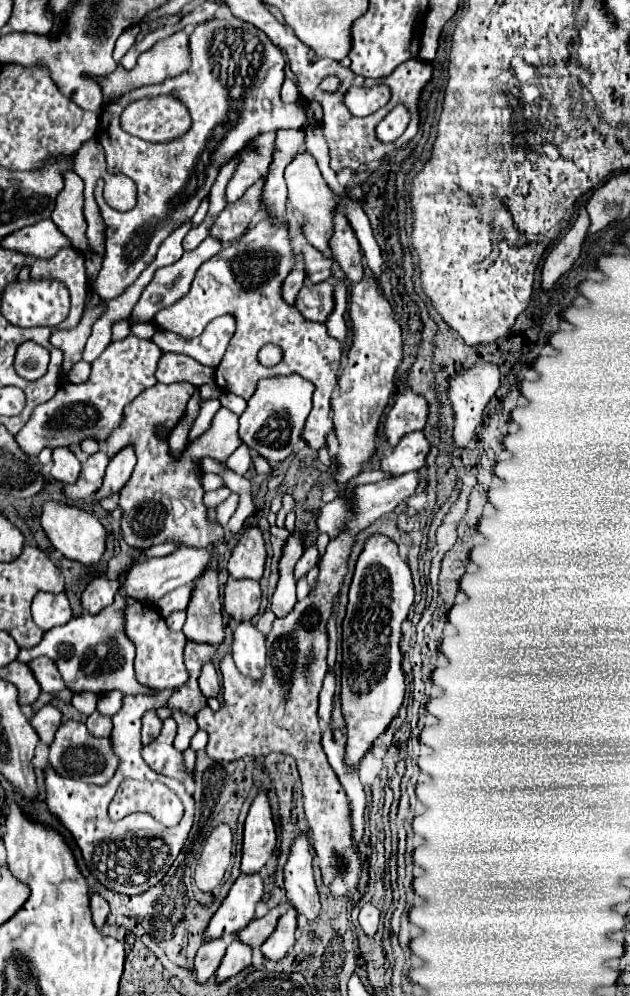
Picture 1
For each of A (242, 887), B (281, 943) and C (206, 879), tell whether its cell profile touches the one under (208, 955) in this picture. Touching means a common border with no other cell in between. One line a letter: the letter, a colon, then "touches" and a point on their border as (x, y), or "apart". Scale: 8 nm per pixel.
A: touches (217, 937)
B: apart
C: apart

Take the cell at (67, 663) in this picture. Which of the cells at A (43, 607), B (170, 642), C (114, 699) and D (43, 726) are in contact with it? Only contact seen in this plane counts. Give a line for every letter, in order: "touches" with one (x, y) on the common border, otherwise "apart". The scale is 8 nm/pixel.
A: touches (59, 625)
B: touches (135, 650)
C: touches (112, 690)
D: apart

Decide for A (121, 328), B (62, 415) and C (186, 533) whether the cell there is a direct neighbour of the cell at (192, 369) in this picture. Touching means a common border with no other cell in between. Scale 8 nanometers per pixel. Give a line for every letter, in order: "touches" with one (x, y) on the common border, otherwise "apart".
A: apart
B: touches (156, 367)
C: touches (176, 381)

